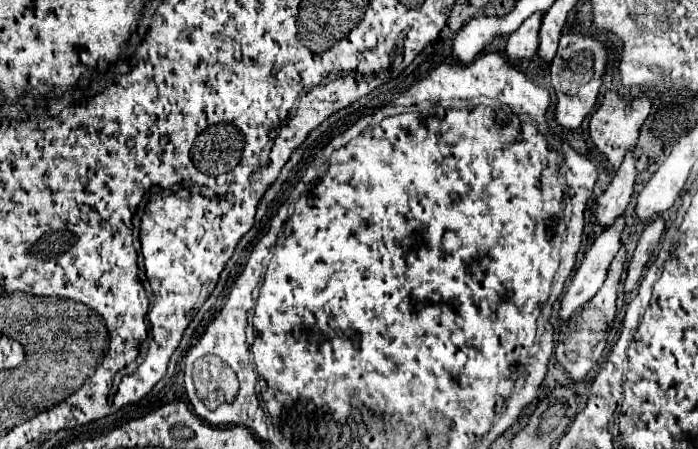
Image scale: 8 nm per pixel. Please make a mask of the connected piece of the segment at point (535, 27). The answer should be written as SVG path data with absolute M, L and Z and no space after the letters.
M535 12L529 16L519 30L515 30L507 40L507 54L511 60L531 58L539 48L539 28L541 28L543 12Z

